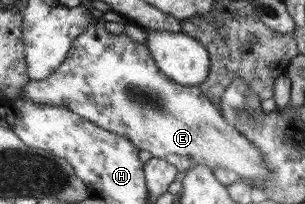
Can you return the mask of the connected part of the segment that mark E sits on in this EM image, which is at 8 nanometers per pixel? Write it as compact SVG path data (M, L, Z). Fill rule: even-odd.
M99 21L91 24L86 32L75 39L66 62L54 74L41 82L30 80L25 93L19 98L27 98L38 104L67 107L91 123L127 138L139 151L149 151L153 158L168 161L179 173L186 173L194 165L206 165L214 171L217 167L234 171L255 187L270 181L268 165L259 147L243 136L240 128L233 127L223 118L216 104L203 95L199 86L183 86L166 76L155 64L150 52L147 45L131 40L126 34L107 33L103 21Z

